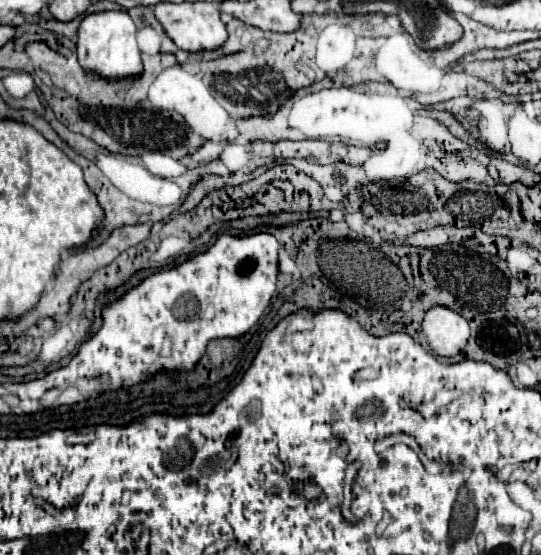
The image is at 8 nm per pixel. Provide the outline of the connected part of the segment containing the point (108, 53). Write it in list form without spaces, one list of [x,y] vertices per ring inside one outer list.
[[[105,10],[87,14],[81,20],[77,34],[77,54],[83,68],[91,68],[103,76],[119,78],[141,72],[141,52],[135,42],[135,24],[127,12],[121,10]]]

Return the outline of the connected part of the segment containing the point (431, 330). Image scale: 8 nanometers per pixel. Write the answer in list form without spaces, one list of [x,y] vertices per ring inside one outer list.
[[[433,306],[425,314],[423,334],[439,356],[453,356],[467,344],[469,324],[449,306]]]

